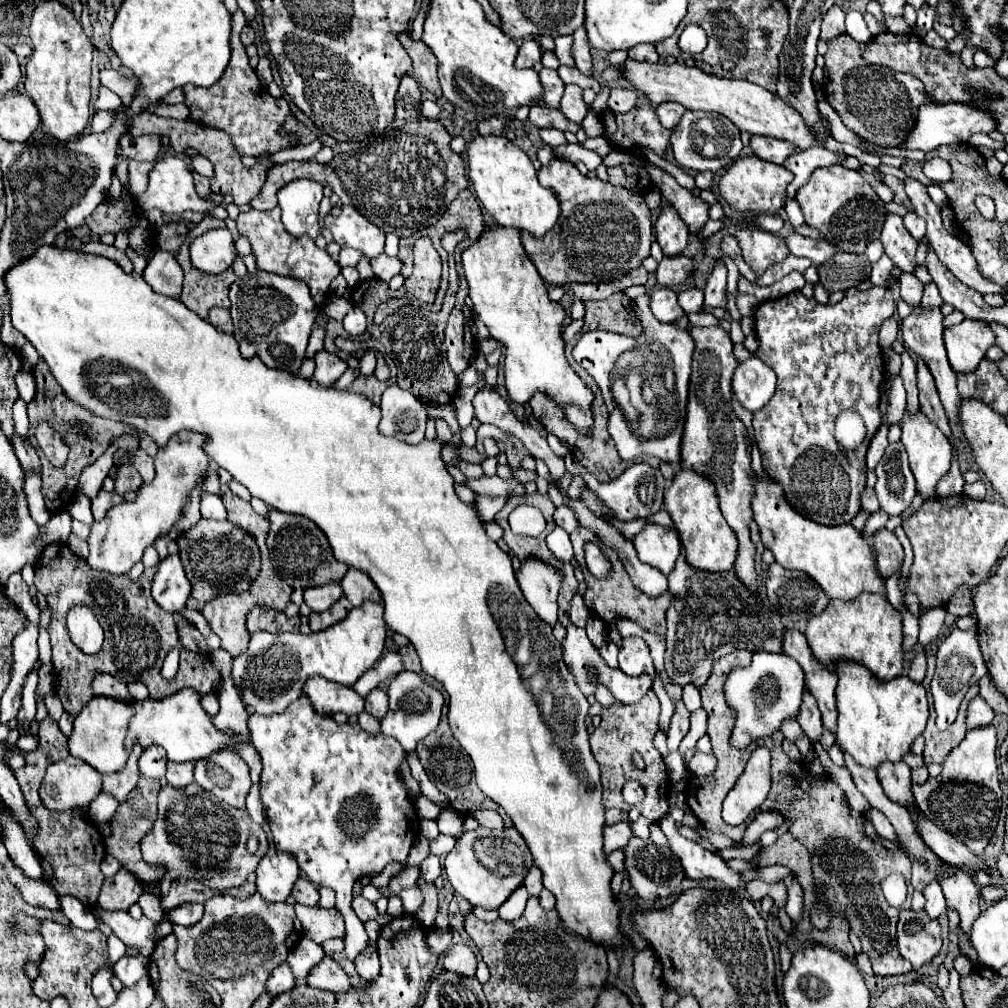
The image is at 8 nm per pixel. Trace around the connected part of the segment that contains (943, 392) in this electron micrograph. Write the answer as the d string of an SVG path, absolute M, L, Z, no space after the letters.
M915 307L913 313L909 317L905 317L901 321L901 337L903 337L903 345L907 349L911 349L919 359L923 359L923 363L929 367L933 379L935 379L935 387L939 391L939 397L941 397L941 403L947 411L947 417L949 417L949 423L953 427L959 427L959 417L957 417L957 411L959 411L959 391L957 391L957 385L955 385L955 371L951 369L949 361L947 361L947 353L945 353L945 345L943 345L943 313L939 307L933 307L933 309L925 309L925 307Z

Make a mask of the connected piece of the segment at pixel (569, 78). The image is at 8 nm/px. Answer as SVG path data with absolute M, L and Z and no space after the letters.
M561 65L561 67L557 69L557 73L559 73L559 77L561 77L565 83L575 83L575 85L579 85L581 89L591 87L595 93L599 93L599 91L601 91L601 83L599 83L597 79L593 79L593 77L583 75L577 67L575 67L575 69L569 69L569 67Z

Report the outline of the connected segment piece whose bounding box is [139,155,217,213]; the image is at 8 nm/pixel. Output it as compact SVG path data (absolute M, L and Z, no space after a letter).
M165 155L159 161L155 161L155 165L149 171L149 185L147 191L139 197L139 205L141 209L151 209L157 207L163 213L183 213L183 211L201 211L205 213L215 208L217 204L199 199L195 193L195 185L193 185L193 177L191 171L187 167L187 163L177 157L177 155Z

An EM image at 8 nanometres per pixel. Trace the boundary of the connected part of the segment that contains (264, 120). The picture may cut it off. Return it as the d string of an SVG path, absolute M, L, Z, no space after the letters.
M241 9L231 17L231 61L221 75L221 79L211 87L195 87L185 85L185 105L191 109L191 121L217 127L233 137L233 145L241 155L261 155L261 153L277 153L281 149L293 147L295 139L289 135L281 135L279 127L283 125L285 117L291 115L287 101L273 99L267 93L267 87L259 83L255 71L249 65L249 57L245 47L241 45L239 33L245 27L245 15Z

